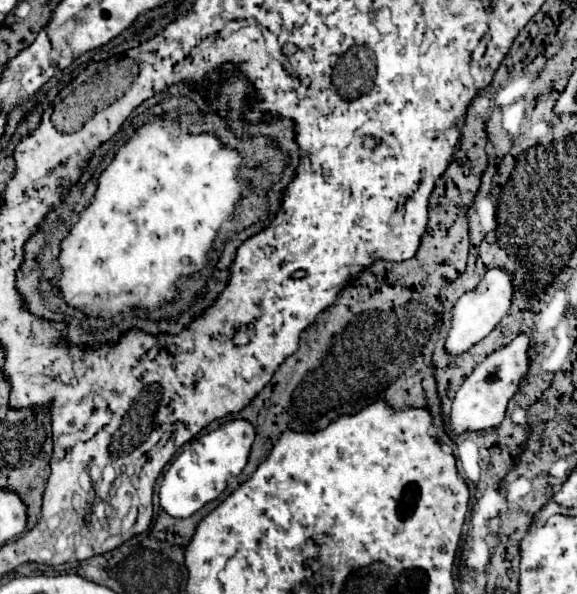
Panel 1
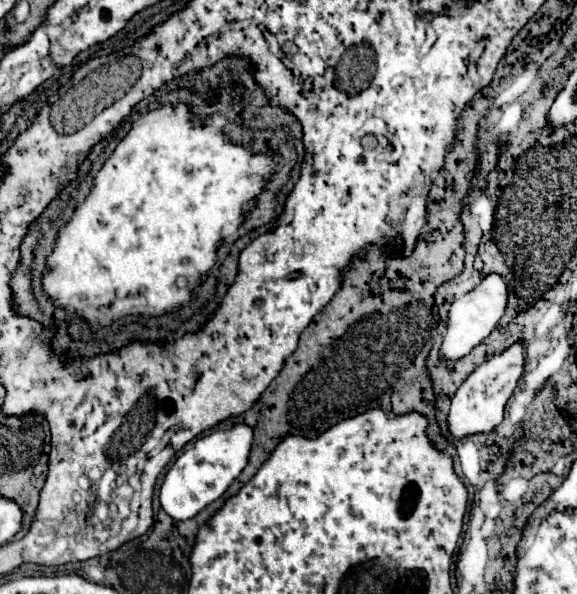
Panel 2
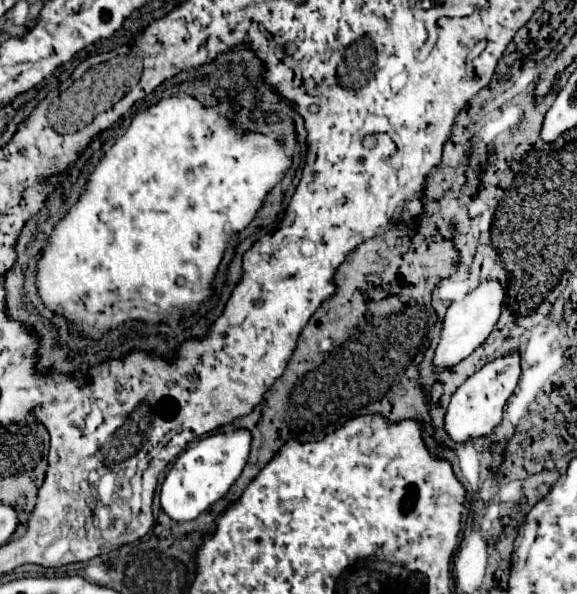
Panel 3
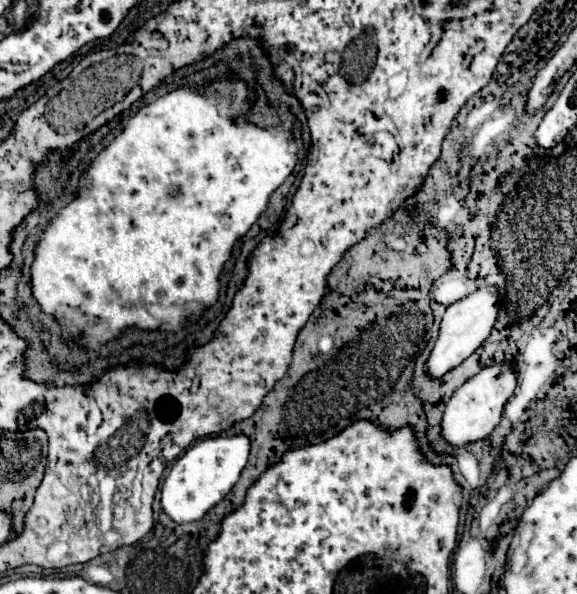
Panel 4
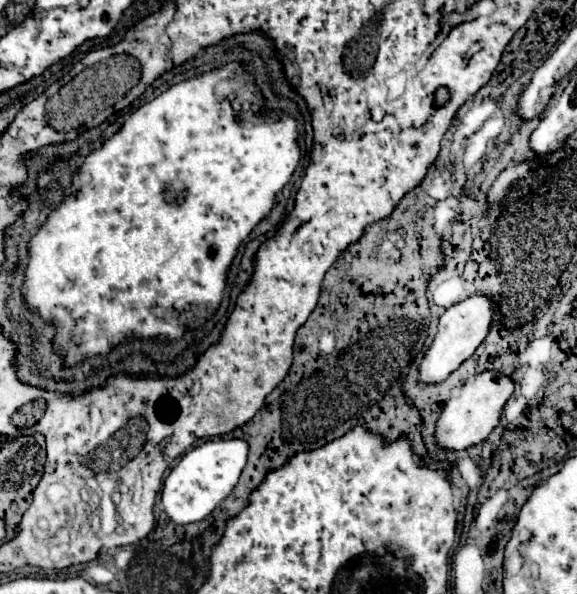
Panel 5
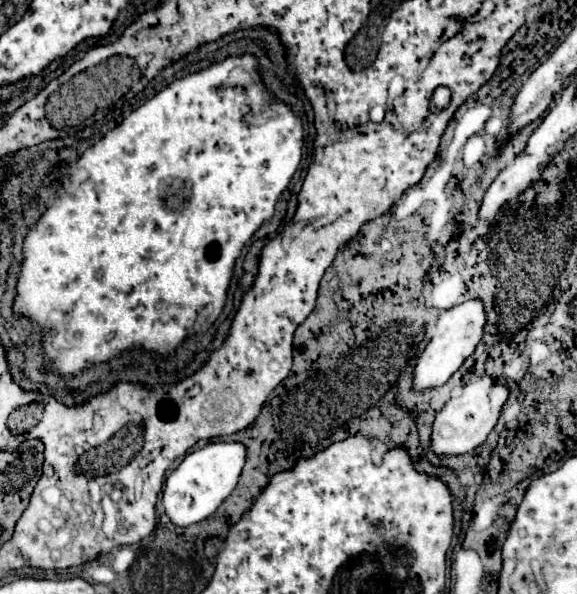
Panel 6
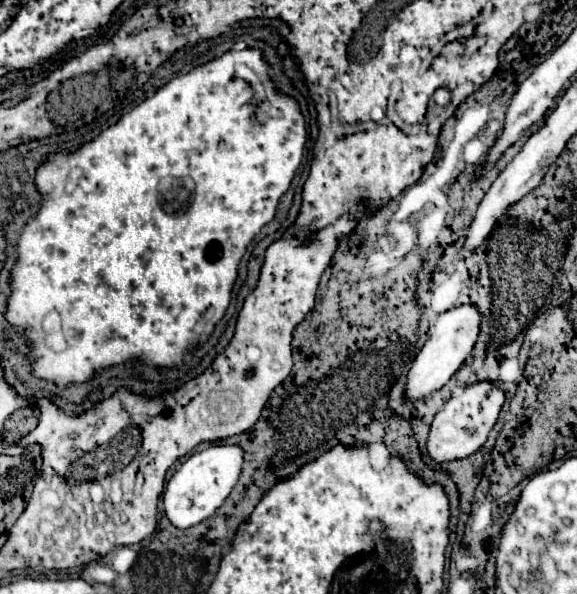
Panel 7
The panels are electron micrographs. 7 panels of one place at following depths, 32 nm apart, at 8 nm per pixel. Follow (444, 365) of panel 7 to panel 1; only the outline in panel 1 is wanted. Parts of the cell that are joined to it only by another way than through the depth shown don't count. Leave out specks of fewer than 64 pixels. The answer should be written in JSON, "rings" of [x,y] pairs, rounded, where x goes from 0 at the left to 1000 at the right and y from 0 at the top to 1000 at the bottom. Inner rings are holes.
{"rings":[[[863,451],[846,455],[839,461],[835,475],[821,488],[797,498],[794,508],[787,512],[787,519],[783,519],[783,549],[776,556],[769,589],[783,599],[794,599],[794,596],[811,593],[835,569],[842,569],[863,549],[863,542],[880,529],[887,492],[891,492],[887,468],[870,468],[870,455],[863,455]]]}

